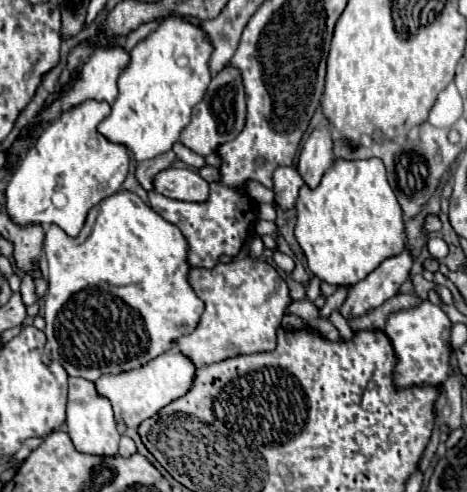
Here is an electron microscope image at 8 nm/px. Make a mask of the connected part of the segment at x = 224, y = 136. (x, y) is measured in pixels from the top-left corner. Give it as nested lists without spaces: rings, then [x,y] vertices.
[[[223,67],[209,83],[209,89],[193,109],[191,123],[181,131],[179,141],[199,155],[211,155],[223,141],[235,139],[245,125],[245,89],[241,81],[241,71],[237,67]]]

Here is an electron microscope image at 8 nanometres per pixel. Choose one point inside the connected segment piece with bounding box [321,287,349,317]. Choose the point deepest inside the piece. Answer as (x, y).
(336, 300)

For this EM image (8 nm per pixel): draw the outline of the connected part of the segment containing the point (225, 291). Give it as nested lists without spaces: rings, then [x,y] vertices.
[[[245,245],[229,263],[217,263],[213,269],[191,269],[189,271],[189,285],[193,287],[197,297],[203,299],[205,311],[203,311],[195,331],[175,339],[175,347],[185,357],[189,357],[193,365],[203,367],[203,363],[211,365],[211,363],[219,363],[227,357],[275,349],[275,333],[281,327],[285,307],[291,303],[289,289],[287,289],[287,283],[279,277],[279,273],[269,263],[249,257],[249,245]]]

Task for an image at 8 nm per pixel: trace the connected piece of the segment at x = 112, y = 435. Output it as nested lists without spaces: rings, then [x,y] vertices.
[[[69,377],[69,399],[67,399],[67,433],[73,445],[81,453],[95,455],[115,455],[119,447],[119,431],[113,417],[113,409],[107,397],[99,395],[93,381],[83,377]]]

